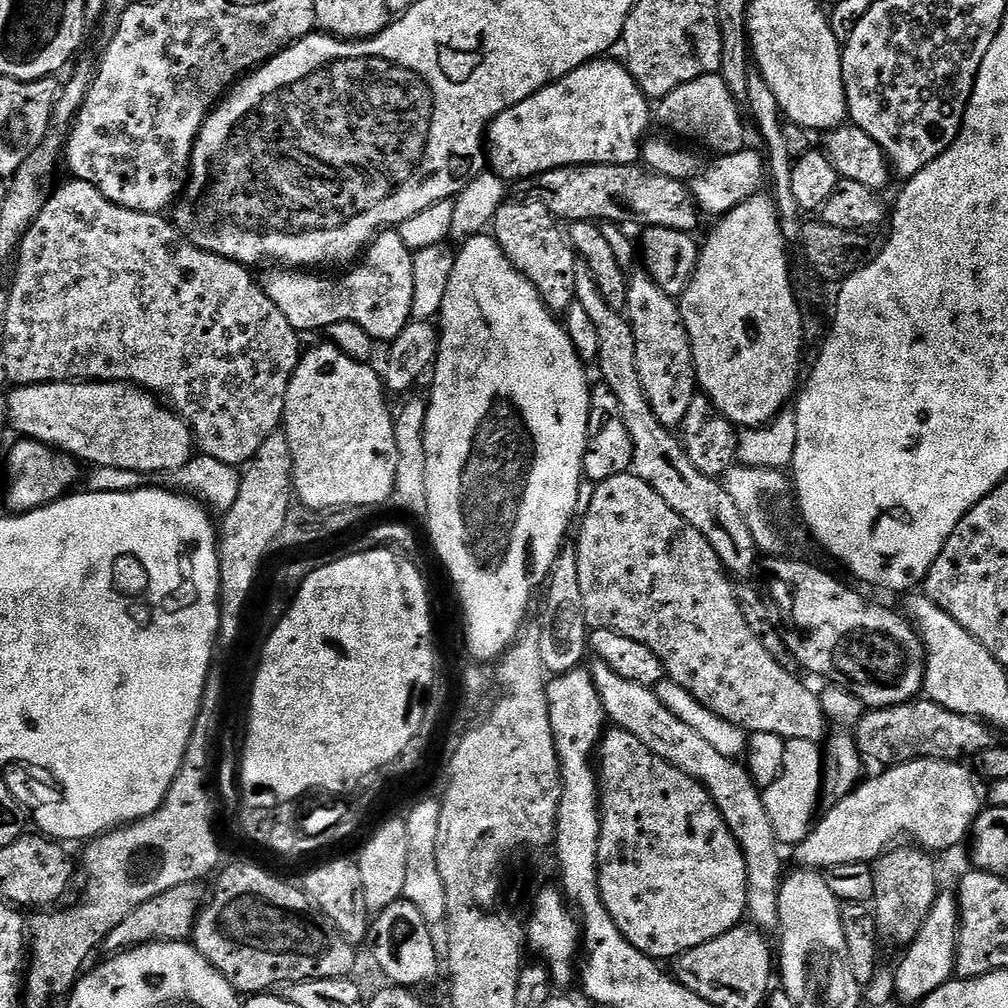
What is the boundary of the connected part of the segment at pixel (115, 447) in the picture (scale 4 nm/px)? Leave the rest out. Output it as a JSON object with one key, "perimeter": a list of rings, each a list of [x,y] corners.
{"perimeter":[[[63,380],[62,382],[50,382],[49,384],[21,384],[13,387],[8,392],[8,423],[9,429],[13,428],[20,438],[37,440],[40,444],[47,444],[49,447],[63,450],[67,455],[75,458],[77,461],[90,464],[89,466],[117,467],[121,470],[132,470],[151,474],[160,471],[174,471],[187,464],[188,460],[194,455],[194,437],[192,429],[178,412],[173,412],[167,404],[161,402],[151,392],[136,387],[134,384],[115,384],[105,380]]]}

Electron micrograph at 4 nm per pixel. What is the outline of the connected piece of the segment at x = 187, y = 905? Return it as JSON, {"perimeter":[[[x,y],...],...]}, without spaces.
{"perimeter":[[[199,883],[174,886],[156,895],[149,902],[144,902],[136,910],[128,912],[126,918],[107,935],[102,945],[103,949],[107,949],[110,954],[115,954],[146,943],[165,940],[187,941],[191,937],[196,925],[196,917],[200,915],[201,907],[206,900],[206,892],[203,892],[200,887]]]}

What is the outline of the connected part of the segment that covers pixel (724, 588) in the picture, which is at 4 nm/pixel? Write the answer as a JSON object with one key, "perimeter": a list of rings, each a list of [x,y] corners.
{"perimeter":[[[631,471],[618,474],[614,478],[601,480],[593,488],[596,489],[593,490],[592,497],[588,500],[588,509],[585,510],[584,521],[580,524],[580,537],[575,537],[574,540],[578,554],[578,586],[582,586],[582,606],[586,610],[586,622],[589,629],[614,630],[618,634],[626,634],[626,638],[634,638],[634,642],[642,642],[642,646],[650,646],[650,650],[654,650],[654,654],[658,654],[667,679],[678,682],[678,686],[682,686],[682,690],[690,690],[690,694],[694,694],[694,698],[698,698],[698,702],[702,702],[702,706],[706,706],[706,710],[714,710],[714,714],[718,714],[718,718],[726,718],[726,722],[734,722],[739,728],[743,728],[745,733],[778,734],[785,742],[809,740],[820,744],[829,735],[830,725],[828,717],[822,710],[819,695],[815,691],[812,693],[799,680],[800,676],[797,673],[788,672],[782,667],[751,632],[750,626],[743,618],[736,597],[736,584],[733,577],[718,558],[718,554],[714,554],[714,546],[710,546],[707,538],[698,534],[698,530],[694,530],[694,526],[690,526],[690,522],[686,522],[686,518],[682,518],[682,514],[674,514],[674,510],[670,510],[670,506],[666,506],[666,498],[662,498],[662,494],[658,494],[658,490],[654,490],[649,484],[642,482],[642,478],[632,475]]]}

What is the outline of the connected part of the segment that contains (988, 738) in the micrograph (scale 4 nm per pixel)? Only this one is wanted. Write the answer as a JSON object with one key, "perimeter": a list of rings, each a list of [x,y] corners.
{"perimeter":[[[927,698],[865,711],[860,723],[855,725],[854,735],[861,753],[869,761],[877,760],[880,766],[905,764],[911,760],[964,762],[969,759],[967,756],[979,757],[1001,743],[1001,733],[991,724],[974,716],[954,714],[954,710],[946,710],[941,704]]]}

